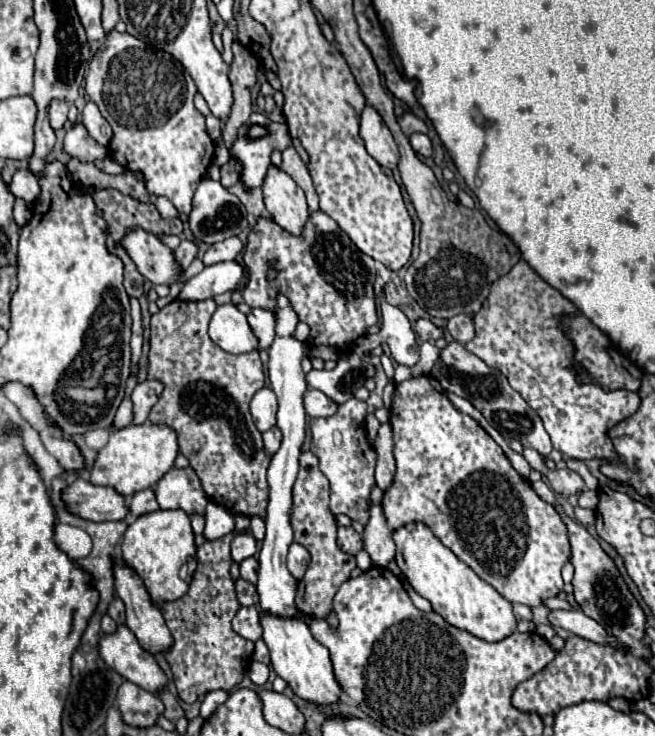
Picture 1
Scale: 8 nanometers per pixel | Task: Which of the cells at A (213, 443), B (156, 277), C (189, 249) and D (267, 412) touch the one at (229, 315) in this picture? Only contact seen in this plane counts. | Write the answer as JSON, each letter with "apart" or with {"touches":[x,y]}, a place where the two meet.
{"A":{"touches":[219,345]},"B":"apart","C":"apart","D":"apart"}

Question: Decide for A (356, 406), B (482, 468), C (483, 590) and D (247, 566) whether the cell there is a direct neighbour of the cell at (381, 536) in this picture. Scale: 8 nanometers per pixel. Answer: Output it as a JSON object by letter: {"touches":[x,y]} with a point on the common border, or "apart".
{"A":{"touches":[369,515]},"B":{"touches":[385,518]},"C":{"touches":[394,545]},"D":"apart"}

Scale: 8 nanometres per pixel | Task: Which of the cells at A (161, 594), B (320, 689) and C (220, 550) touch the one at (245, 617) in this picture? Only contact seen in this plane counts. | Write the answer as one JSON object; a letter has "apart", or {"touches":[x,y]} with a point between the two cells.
{"A":"apart","B":{"touches":[261,625]},"C":{"touches":[236,632]}}

